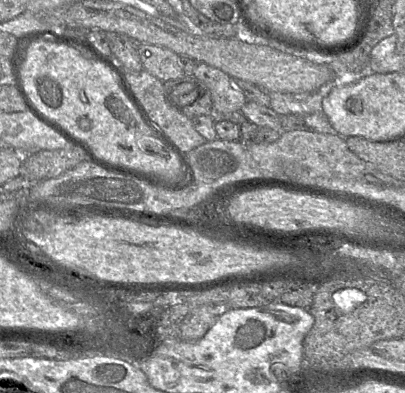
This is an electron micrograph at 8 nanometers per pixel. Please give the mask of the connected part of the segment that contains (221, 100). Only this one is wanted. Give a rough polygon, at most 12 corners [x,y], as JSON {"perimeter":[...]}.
{"perimeter":[[198,63],[193,76],[209,89],[213,117],[234,116],[247,102],[234,79]]}

